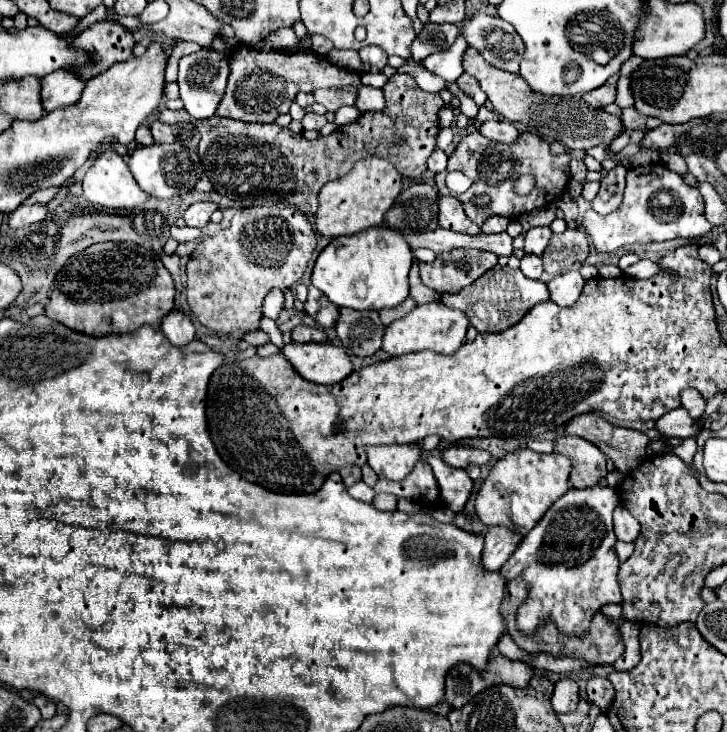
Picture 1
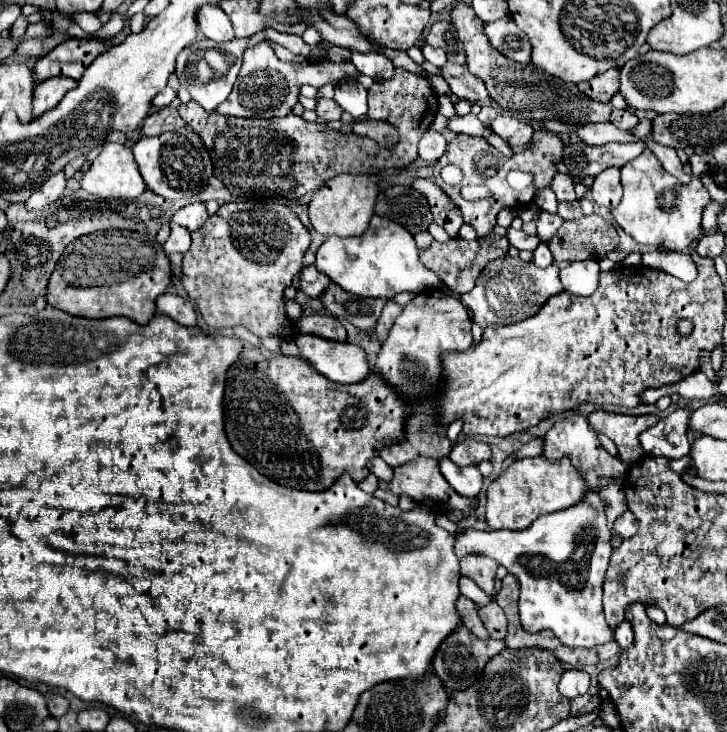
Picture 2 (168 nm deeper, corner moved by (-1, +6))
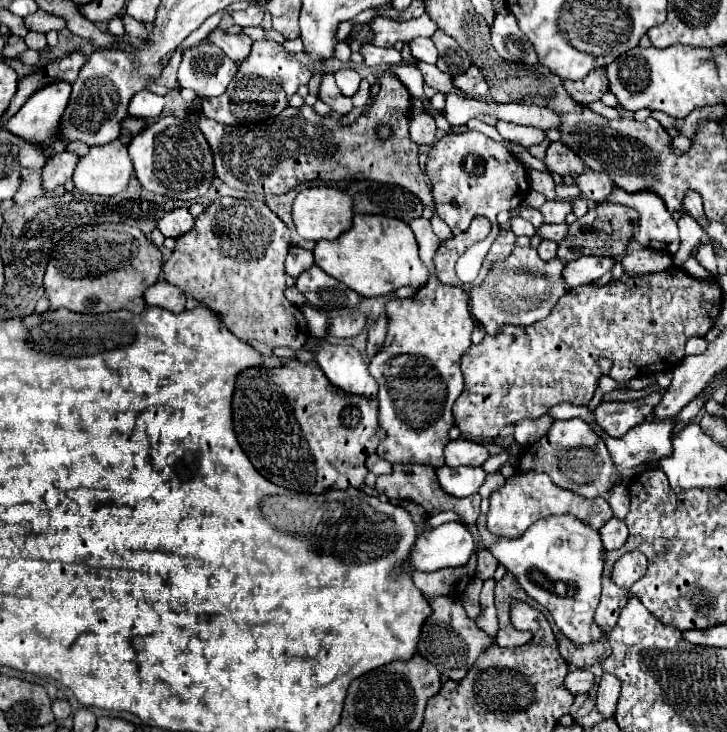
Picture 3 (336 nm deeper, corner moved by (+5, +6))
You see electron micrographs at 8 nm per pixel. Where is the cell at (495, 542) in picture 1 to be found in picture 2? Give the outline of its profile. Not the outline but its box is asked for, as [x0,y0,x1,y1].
[460,554,498,594]

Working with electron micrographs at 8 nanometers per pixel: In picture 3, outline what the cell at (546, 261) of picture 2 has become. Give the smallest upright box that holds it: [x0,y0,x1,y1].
[538,240,558,260]

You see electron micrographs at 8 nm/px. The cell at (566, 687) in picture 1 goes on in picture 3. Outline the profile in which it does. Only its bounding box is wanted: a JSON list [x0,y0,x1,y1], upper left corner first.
[564,670,594,694]

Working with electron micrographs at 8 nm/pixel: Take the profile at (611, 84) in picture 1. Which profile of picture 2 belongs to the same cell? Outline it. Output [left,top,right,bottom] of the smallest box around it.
[578,70,620,102]

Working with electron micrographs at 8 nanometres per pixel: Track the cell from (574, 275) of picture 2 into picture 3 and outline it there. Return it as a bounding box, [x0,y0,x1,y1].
[564,258,616,288]

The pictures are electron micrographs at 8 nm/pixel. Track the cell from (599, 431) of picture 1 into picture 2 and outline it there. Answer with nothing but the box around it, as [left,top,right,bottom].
[588,410,656,466]

